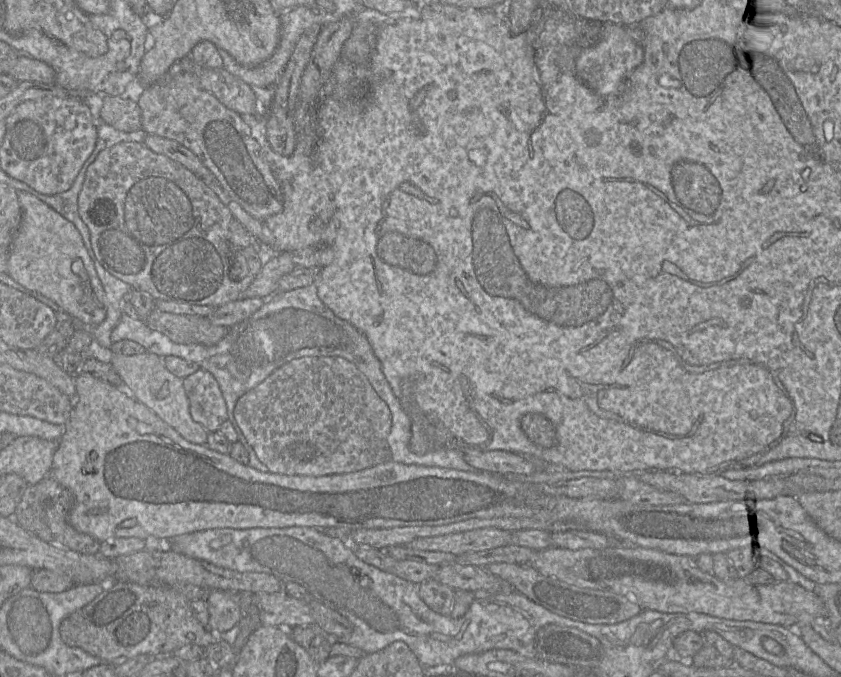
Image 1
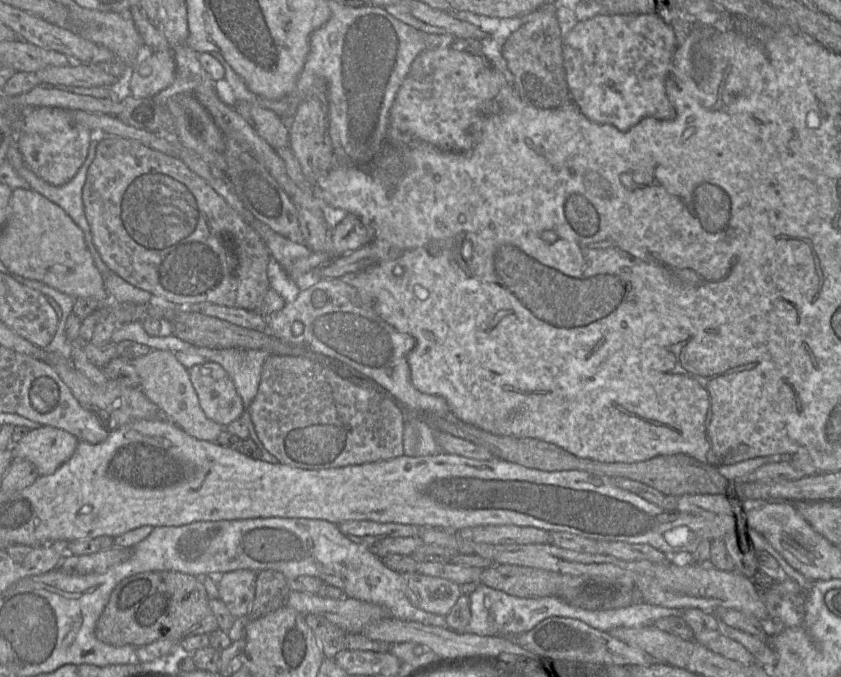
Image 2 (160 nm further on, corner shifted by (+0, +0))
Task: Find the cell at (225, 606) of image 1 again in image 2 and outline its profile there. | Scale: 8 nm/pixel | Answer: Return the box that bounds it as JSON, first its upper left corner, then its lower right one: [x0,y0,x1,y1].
[218,569,257,618]

